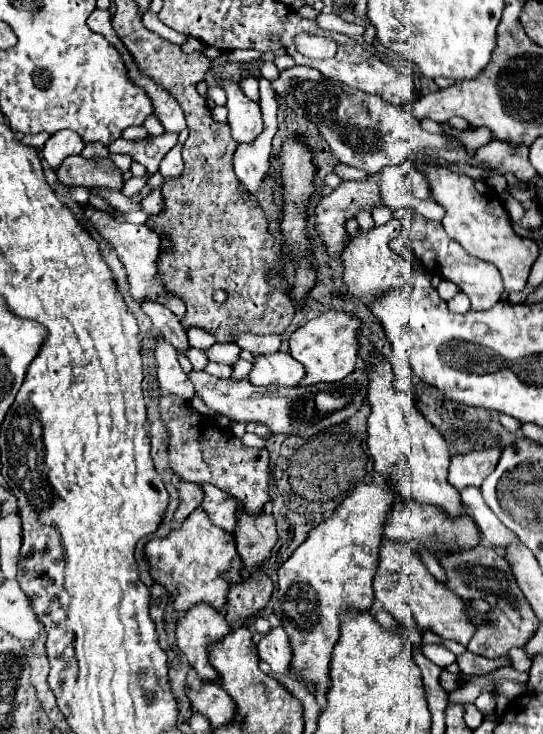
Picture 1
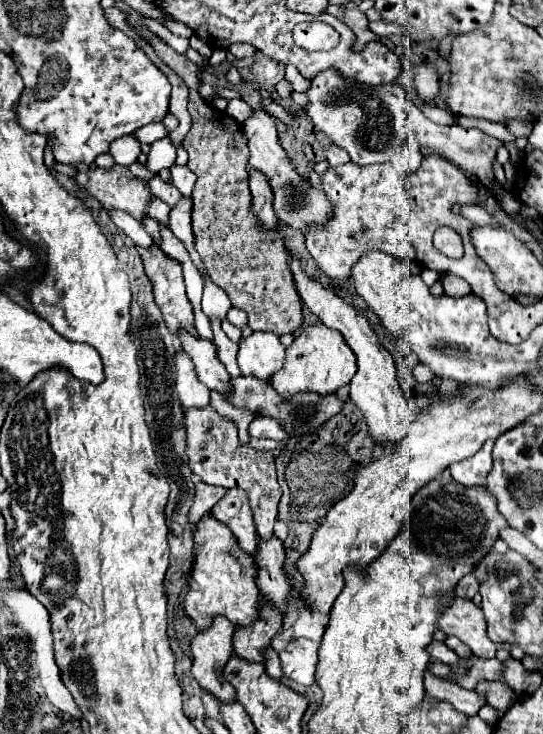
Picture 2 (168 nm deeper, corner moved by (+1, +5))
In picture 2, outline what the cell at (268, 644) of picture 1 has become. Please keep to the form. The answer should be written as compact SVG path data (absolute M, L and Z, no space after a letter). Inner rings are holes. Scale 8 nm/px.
M295 639L287 645L287 651L279 653L285 677L305 685L315 687L315 667L317 667L317 643L309 639Z

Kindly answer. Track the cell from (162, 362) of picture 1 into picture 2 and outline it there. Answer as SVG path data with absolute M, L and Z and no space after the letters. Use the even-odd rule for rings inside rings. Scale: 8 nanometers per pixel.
M177 353L175 355L175 367L177 367L175 389L177 389L181 405L185 409L207 407L211 391L205 383L199 383L199 377L195 375L195 367L191 363L191 357L187 353Z

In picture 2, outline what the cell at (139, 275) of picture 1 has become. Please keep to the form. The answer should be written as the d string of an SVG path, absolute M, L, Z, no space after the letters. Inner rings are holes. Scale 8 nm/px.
M153 245L151 249L139 247L139 253L143 259L145 273L153 283L155 301L163 311L169 331L175 335L175 331L183 327L183 331L199 337L193 321L193 309L185 295L185 283L183 283L179 261L161 253L157 245Z

